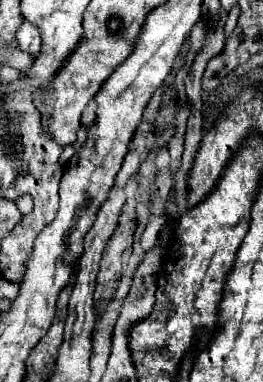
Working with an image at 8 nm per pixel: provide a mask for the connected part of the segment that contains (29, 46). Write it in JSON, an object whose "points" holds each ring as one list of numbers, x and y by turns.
{"points":[[22,23,16,33,16,41,18,41,20,51,24,51,28,55,38,55,42,41,40,41,40,33,38,33,38,29,34,29,34,25]]}

